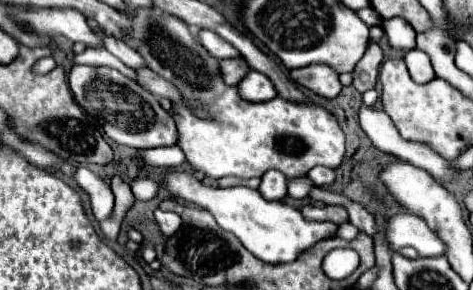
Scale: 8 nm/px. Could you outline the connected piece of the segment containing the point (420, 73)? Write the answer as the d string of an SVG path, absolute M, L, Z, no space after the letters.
M418 48L410 50L404 54L404 62L408 66L408 72L410 72L410 78L418 84L426 84L428 80L432 80L436 74L432 70L432 64L428 60L428 56L424 52L420 52Z

